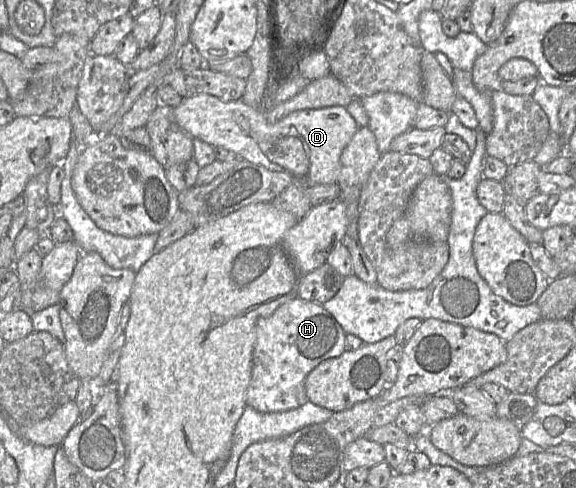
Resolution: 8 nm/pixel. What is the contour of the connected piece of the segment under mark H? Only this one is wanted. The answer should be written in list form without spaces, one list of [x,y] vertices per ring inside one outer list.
[[[298,296],[280,305],[271,315],[258,320],[246,405],[262,413],[304,405],[308,402],[307,375],[324,360],[340,356],[345,351],[345,339],[341,325],[322,305]]]

